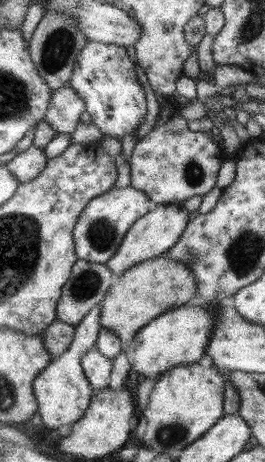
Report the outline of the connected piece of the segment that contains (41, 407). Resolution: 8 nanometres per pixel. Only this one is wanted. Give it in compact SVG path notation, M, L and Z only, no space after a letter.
M100 304L93 307L89 311L89 314L76 325L75 334L68 349L53 358L34 378L33 392L38 402L38 415L40 415L42 423L44 423L48 429L57 429L60 425L73 424L84 415L85 409L88 409L91 397L94 393L81 366L81 359L96 343L101 328L99 322L100 312Z

